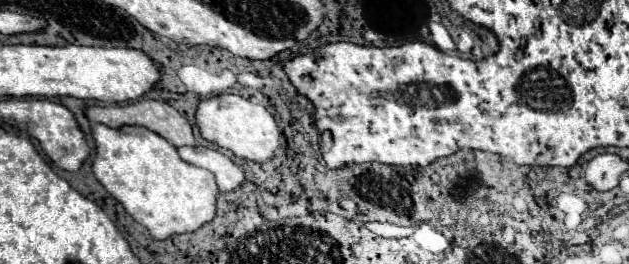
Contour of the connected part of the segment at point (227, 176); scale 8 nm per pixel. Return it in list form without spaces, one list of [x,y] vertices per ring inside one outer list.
[[[183,147],[177,149],[179,157],[183,161],[209,169],[219,185],[219,191],[233,191],[245,181],[245,173],[239,165],[235,165],[227,155],[223,155],[217,149],[205,149],[205,147]]]

